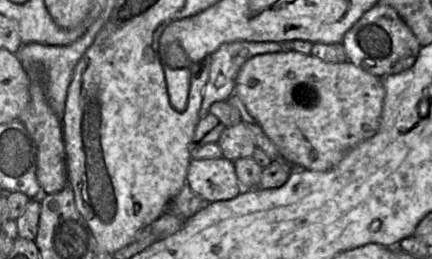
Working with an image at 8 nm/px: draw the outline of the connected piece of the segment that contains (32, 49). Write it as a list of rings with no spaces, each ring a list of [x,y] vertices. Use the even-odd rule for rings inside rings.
[[[99,17],[81,37],[68,45],[57,46],[27,43],[23,44],[16,53],[25,72],[27,72],[27,69],[31,66],[42,65],[45,73],[45,91],[48,104],[61,120],[64,114],[67,91],[72,80],[74,68],[86,50],[91,46],[102,27],[103,19]]]

